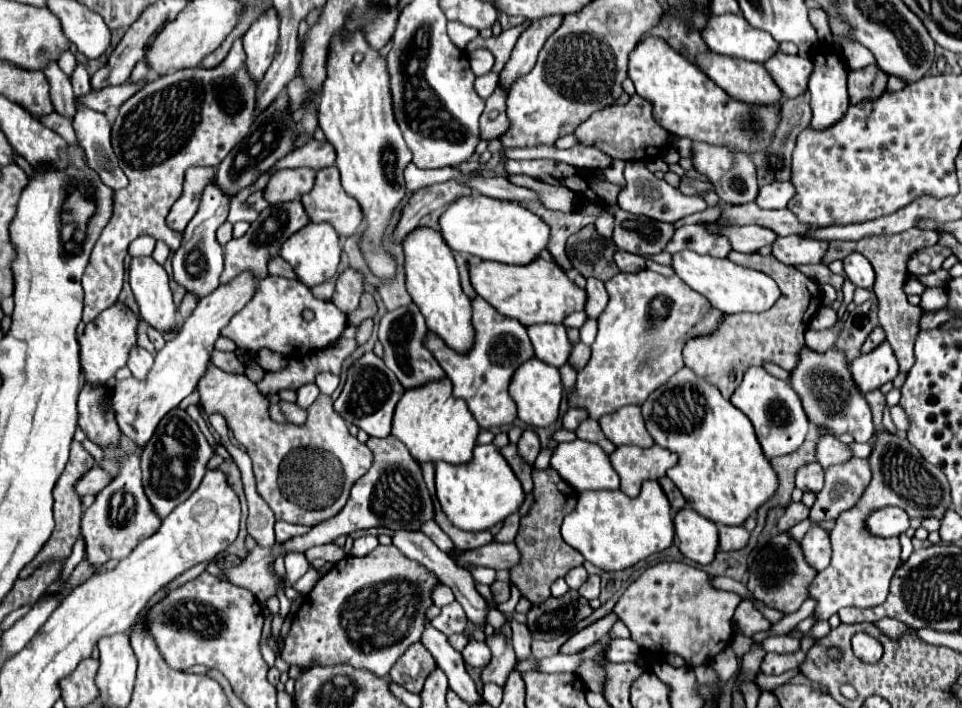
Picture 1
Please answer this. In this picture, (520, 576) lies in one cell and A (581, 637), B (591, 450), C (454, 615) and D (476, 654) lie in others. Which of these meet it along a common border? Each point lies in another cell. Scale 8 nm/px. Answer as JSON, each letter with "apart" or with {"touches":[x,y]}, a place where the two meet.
{"A":"apart","B":{"touches":[563,479]},"C":"apart","D":"apart"}

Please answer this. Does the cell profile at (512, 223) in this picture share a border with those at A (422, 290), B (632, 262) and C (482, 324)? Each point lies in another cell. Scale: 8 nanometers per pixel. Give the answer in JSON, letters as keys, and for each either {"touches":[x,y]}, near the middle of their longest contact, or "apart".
{"A":{"touches":[445,241]},"B":"apart","C":"apart"}

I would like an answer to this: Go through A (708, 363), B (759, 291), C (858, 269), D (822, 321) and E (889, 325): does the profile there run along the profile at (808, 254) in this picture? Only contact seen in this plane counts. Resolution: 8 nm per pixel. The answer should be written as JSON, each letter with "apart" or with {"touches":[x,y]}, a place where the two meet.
{"A":{"touches":[782,262]},"B":"apart","C":"apart","D":"apart","E":{"touches":[823,252]}}

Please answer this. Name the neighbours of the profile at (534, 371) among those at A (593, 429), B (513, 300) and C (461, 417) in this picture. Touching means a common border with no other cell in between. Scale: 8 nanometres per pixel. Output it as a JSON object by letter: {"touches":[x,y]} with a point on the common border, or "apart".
{"A":"apart","B":"apart","C":"apart"}

